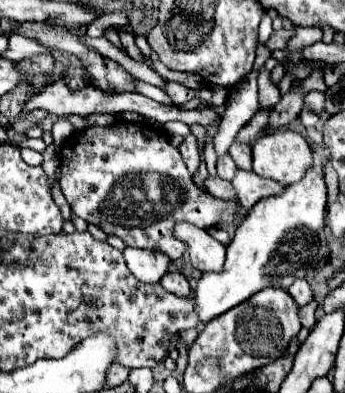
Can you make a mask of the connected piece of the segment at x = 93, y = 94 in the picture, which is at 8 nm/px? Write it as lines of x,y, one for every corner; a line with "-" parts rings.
59,79
51,86
47,88
43,94
37,94
33,96
25,106
23,106
23,112
29,114
33,108
43,108
55,116
87,116
87,114
95,114
95,112
135,112
135,114
141,114
145,118
151,118
155,122
171,122
171,120
179,120
179,122
185,122
187,126
193,126
193,124
201,124
201,126
211,126
217,122
217,118
221,118
213,108
207,108
207,110
185,110
185,108
179,108
179,106
169,106
169,104
159,104
143,94
137,94
137,92
121,92
121,94
105,94
93,86
85,86
81,90
69,90
67,84
63,79

